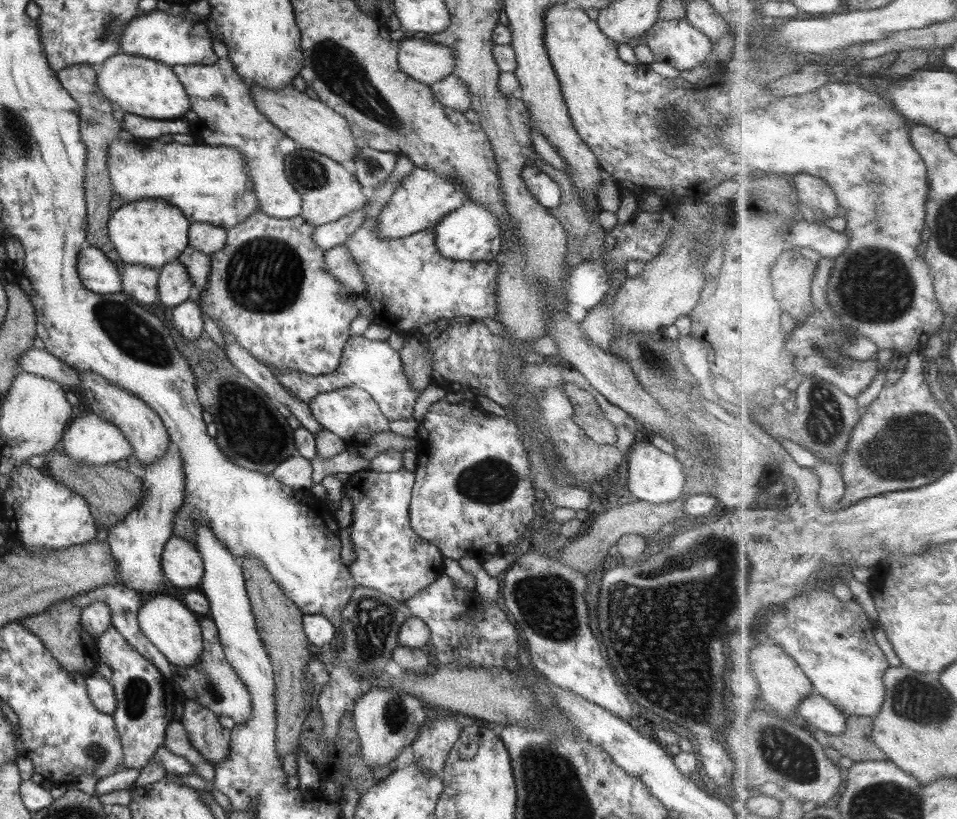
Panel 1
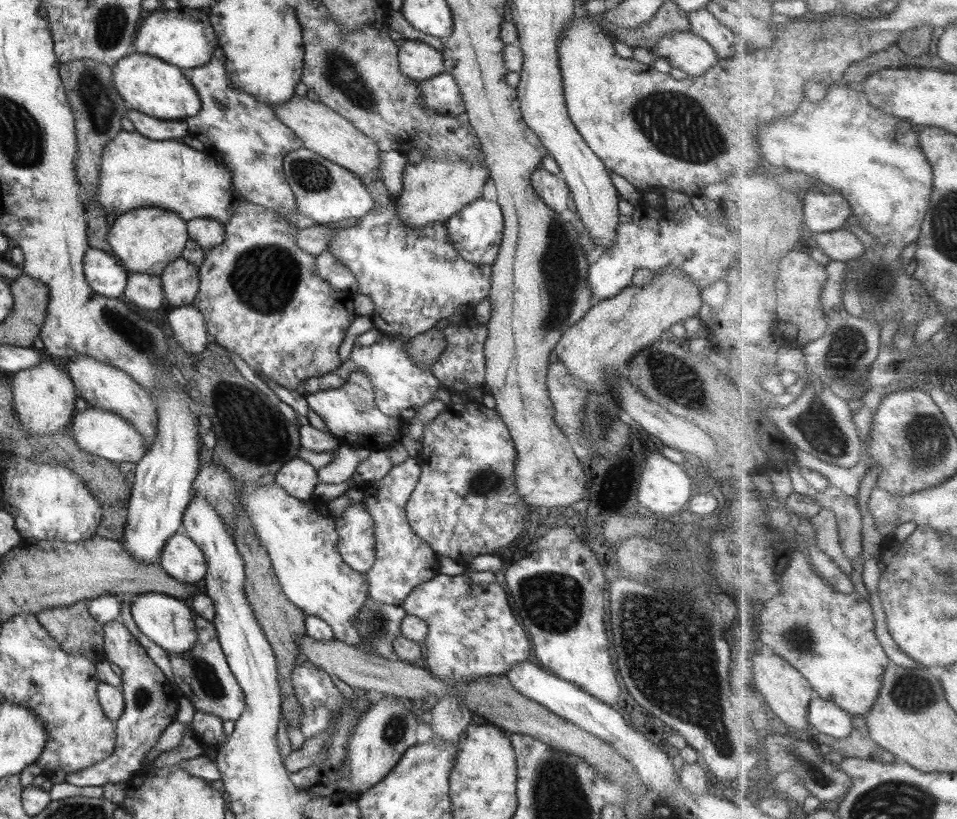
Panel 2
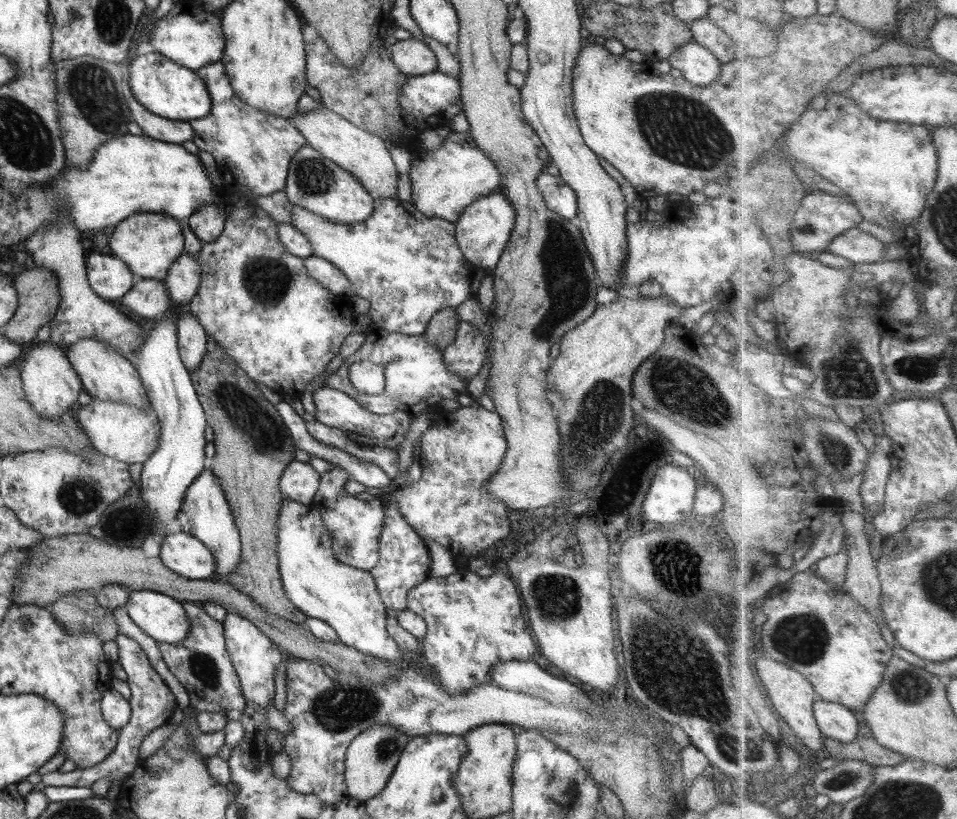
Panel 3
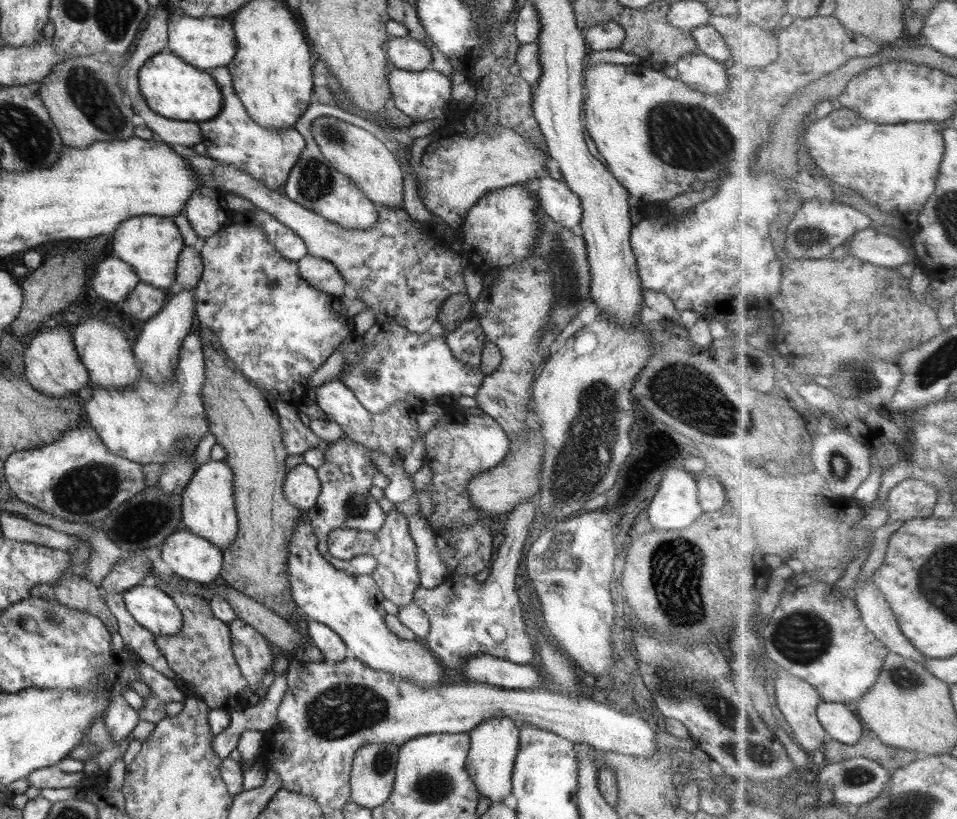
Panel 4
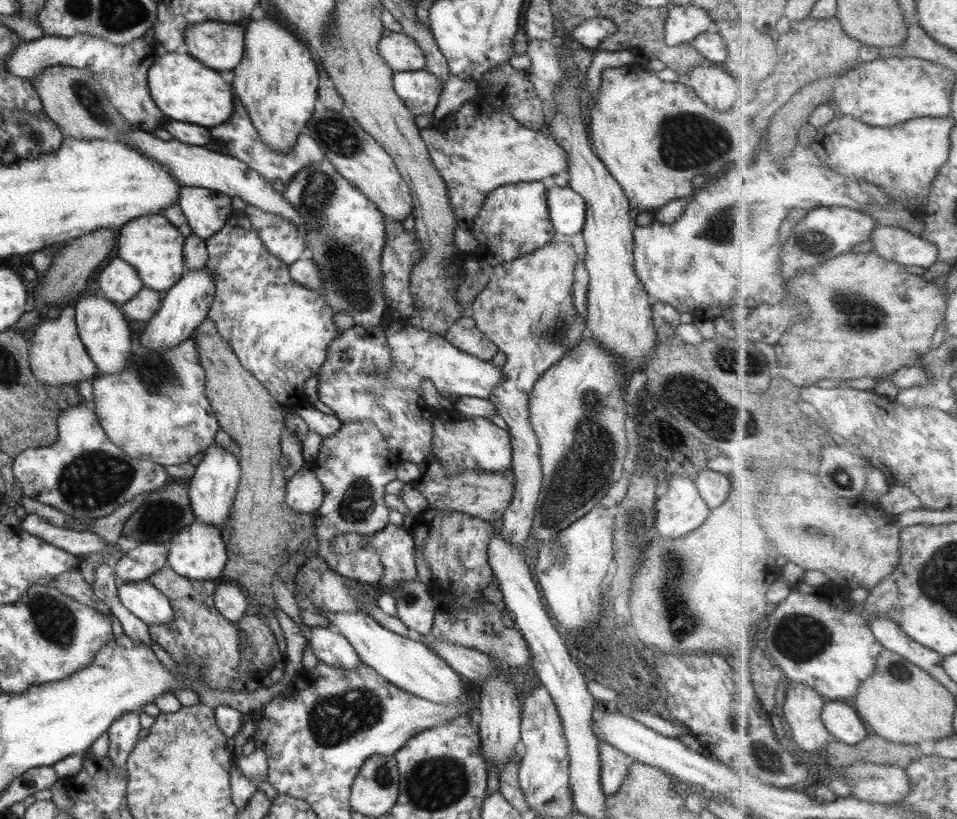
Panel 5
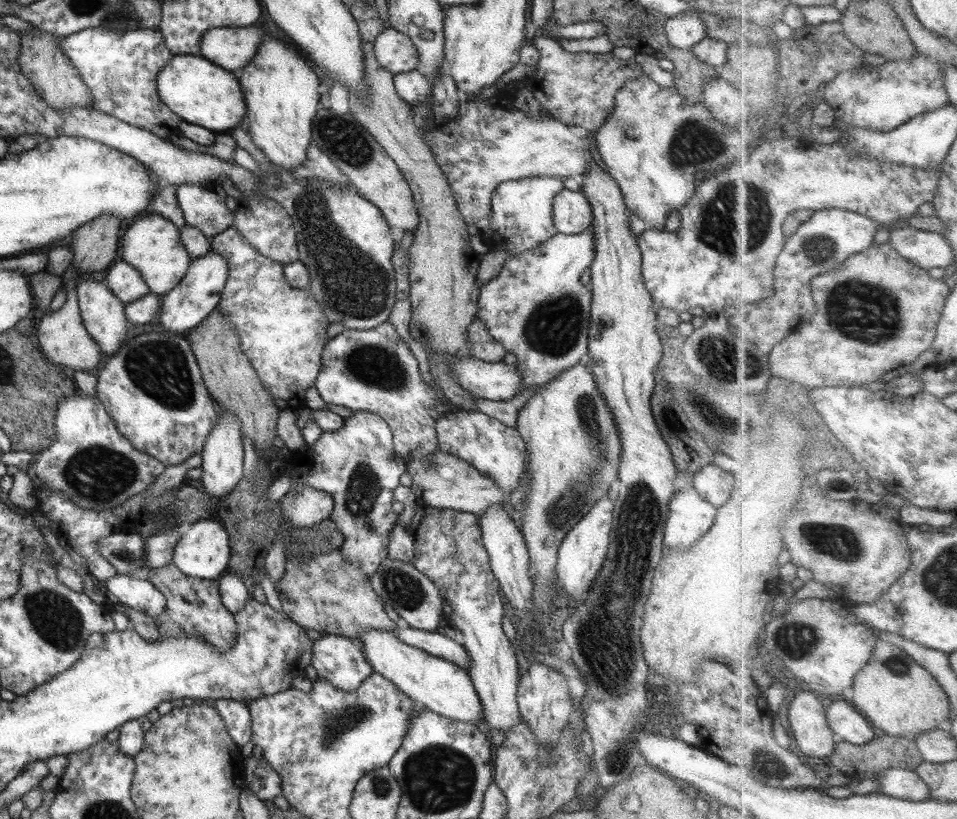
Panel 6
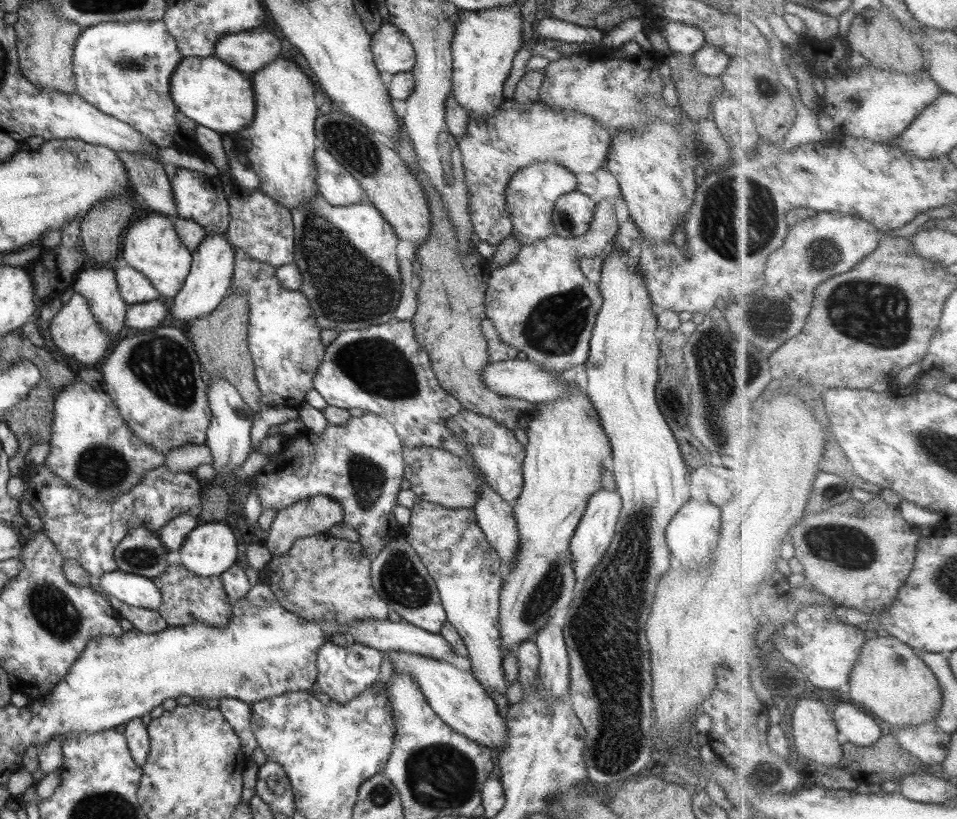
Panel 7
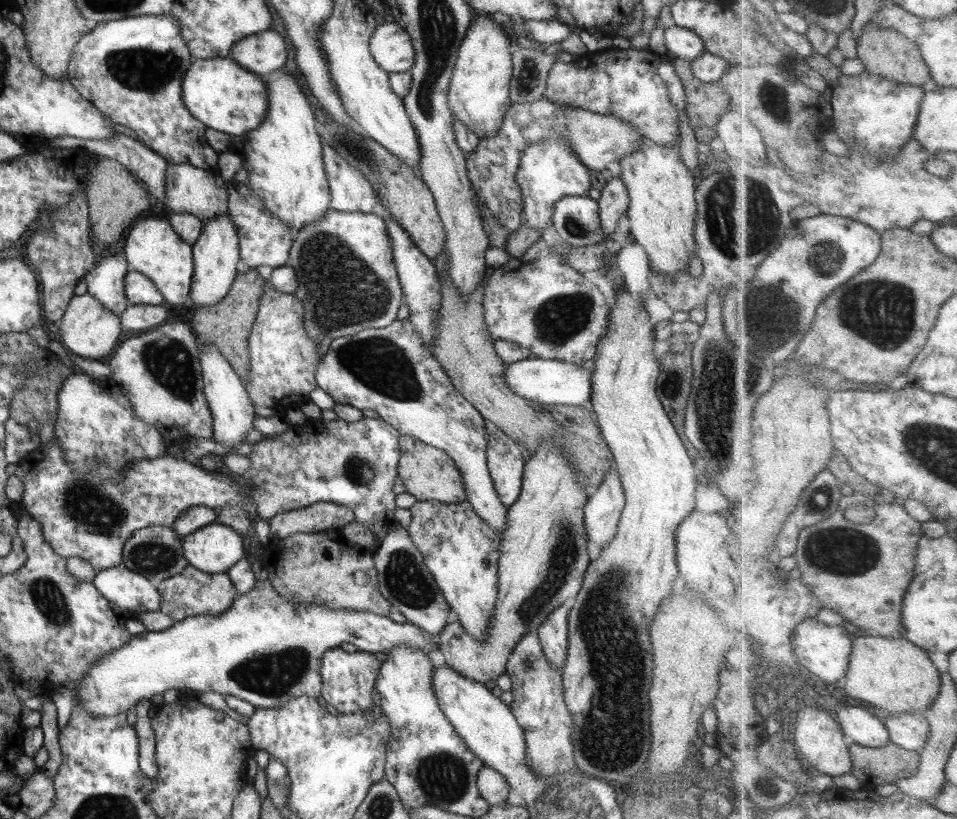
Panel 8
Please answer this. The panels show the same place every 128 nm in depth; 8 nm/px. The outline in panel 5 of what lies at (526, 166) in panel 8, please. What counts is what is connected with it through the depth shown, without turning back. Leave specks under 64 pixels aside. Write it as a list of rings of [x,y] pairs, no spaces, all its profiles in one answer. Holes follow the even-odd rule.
[[[542,181],[498,186],[489,193],[478,217],[467,226],[477,237],[478,248],[492,254],[493,262],[502,263],[546,246],[557,236],[549,218],[546,195],[547,188]]]

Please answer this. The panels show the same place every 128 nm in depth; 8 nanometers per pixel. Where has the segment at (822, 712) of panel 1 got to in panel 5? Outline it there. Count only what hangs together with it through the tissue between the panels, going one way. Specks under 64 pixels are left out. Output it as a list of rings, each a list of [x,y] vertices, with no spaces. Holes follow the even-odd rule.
[[[828,702],[823,720],[839,741],[848,744],[859,744],[873,734],[857,708],[846,702]]]

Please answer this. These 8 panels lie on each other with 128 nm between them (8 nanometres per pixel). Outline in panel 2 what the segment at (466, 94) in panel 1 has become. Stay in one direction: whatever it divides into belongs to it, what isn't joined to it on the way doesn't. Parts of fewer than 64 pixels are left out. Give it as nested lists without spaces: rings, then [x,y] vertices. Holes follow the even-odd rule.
[[[446,72],[419,82],[424,105],[438,114],[457,116],[465,112],[456,79]]]

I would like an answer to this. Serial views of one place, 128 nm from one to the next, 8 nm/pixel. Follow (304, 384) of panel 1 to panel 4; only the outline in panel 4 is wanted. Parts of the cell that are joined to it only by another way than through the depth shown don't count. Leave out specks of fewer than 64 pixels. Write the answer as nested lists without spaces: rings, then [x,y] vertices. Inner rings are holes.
[[[376,323],[370,328],[364,336],[364,343],[367,344],[362,354],[362,362],[354,362],[343,366],[342,381],[346,385],[347,390],[354,393],[354,396],[362,403],[364,409],[370,413],[380,414],[386,411],[386,407],[404,399],[422,399],[425,404],[444,404],[448,405],[460,396],[474,396],[478,392],[478,388],[482,386],[482,382],[486,379],[486,374],[482,372],[480,366],[470,367],[468,363],[458,361],[454,356],[448,344],[446,344],[444,336],[432,336],[432,334],[415,334],[410,333],[404,325]],[[366,370],[378,370],[379,376],[374,380],[366,377]]]

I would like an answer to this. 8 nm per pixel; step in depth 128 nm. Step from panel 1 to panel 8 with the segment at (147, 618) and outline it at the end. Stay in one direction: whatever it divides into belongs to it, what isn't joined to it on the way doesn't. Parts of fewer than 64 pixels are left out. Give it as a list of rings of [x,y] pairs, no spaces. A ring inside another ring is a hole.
[[[122,565],[97,572],[92,582],[100,594],[123,614],[160,610],[161,594],[156,584]]]

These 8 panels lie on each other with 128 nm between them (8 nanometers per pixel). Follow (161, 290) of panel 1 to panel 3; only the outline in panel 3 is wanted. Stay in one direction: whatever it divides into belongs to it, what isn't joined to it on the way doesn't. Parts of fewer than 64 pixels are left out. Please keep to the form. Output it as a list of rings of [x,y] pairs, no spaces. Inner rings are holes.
[[[184,252],[173,262],[163,280],[170,298],[182,305],[188,304],[199,289],[201,273],[202,268],[196,256]]]

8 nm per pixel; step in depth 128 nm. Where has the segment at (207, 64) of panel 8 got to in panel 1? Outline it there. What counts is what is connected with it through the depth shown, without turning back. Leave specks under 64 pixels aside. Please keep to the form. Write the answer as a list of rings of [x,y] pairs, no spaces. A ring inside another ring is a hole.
[[[114,54],[106,58],[98,68],[96,83],[107,100],[125,114],[132,113],[156,120],[187,117],[190,97],[176,77],[171,66],[140,55]]]

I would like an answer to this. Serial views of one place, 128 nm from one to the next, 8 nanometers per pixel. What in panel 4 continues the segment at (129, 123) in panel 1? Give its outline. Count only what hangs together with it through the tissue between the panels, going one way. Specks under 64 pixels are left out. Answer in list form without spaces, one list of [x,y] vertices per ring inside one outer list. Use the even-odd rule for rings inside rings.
[[[134,96],[134,100],[127,101],[132,110],[142,118],[144,125],[152,130],[157,140],[172,146],[189,147],[202,142],[202,129],[198,123],[160,116],[150,109],[143,96]]]

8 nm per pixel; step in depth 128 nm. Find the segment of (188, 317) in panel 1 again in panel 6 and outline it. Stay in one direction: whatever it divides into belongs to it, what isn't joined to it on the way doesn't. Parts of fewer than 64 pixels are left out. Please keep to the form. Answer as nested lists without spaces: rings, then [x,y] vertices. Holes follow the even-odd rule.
[[[166,331],[140,334],[140,336],[134,338],[132,342],[124,344],[124,346],[122,346],[122,352],[118,350],[118,354],[116,354],[114,358],[110,358],[106,364],[104,364],[103,361],[100,368],[95,371],[96,377],[98,377],[95,395],[98,397],[98,400],[102,401],[102,406],[106,408],[110,417],[114,419],[114,426],[118,427],[120,434],[126,437],[126,439],[134,445],[134,448],[138,449],[141,453],[146,453],[151,457],[156,458],[156,460],[164,463],[166,467],[177,466],[177,464],[184,463],[186,458],[202,452],[204,443],[206,442],[208,435],[210,435],[210,431],[214,428],[214,425],[216,425],[216,421],[218,421],[220,411],[219,404],[214,401],[210,391],[208,391],[204,384],[199,364],[195,359],[190,343],[186,340],[185,335],[180,336],[180,338],[178,338],[178,336],[179,335],[177,334],[172,334]]]

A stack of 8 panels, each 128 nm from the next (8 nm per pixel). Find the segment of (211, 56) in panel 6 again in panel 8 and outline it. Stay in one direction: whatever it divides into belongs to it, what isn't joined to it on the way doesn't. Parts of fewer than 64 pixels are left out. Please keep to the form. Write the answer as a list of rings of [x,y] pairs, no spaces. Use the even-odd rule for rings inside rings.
[[[268,29],[234,42],[229,56],[242,68],[254,74],[270,74],[286,64],[286,40]]]

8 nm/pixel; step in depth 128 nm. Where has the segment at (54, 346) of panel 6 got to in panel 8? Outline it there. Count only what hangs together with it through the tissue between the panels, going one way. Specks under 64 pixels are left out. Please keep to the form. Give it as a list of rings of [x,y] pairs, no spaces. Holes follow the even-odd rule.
[[[88,292],[72,297],[59,324],[57,336],[62,340],[62,344],[68,350],[72,350],[74,354],[84,356],[84,358],[109,357],[122,334],[120,317],[106,309],[98,299],[92,297]]]

